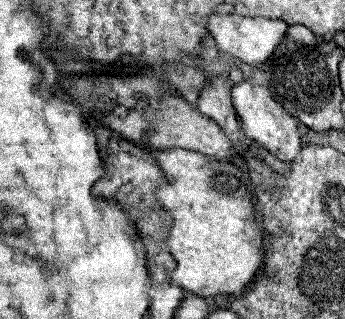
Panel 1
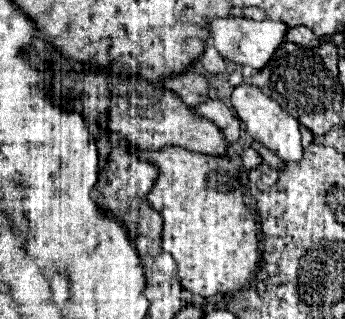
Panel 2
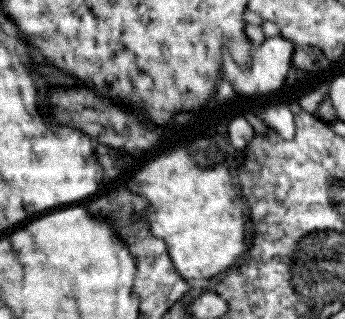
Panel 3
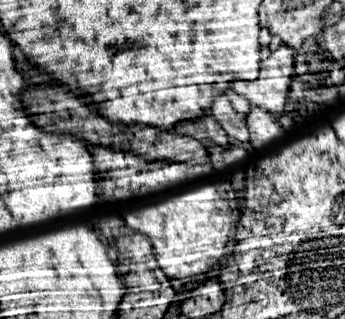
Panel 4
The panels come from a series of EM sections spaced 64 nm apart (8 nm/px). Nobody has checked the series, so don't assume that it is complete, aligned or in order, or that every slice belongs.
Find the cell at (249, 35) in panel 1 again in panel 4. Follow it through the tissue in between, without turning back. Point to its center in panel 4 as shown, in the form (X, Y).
(269, 94)

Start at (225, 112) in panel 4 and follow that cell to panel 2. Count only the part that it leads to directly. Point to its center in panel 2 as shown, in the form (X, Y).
(212, 61)

